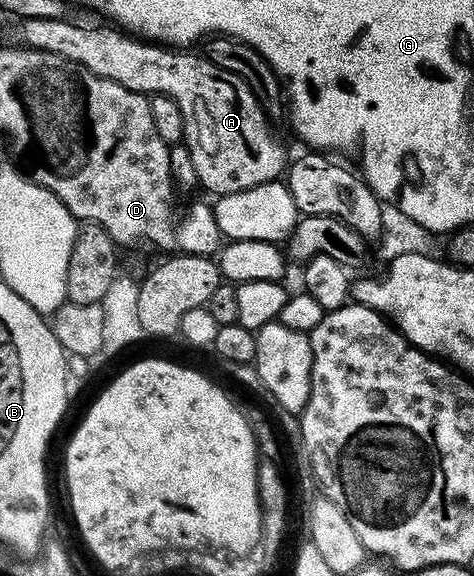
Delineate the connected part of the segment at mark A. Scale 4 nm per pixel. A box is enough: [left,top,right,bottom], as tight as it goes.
[19,20,286,197]

